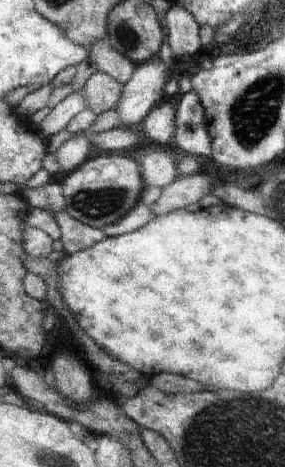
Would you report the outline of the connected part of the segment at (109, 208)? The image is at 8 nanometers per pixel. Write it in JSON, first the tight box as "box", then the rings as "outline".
{"box":[63,153,146,229],"outline":[[[105,153],[90,156],[83,164],[72,170],[63,186],[65,212],[79,222],[95,229],[115,224],[139,203],[146,188],[141,177],[141,167],[135,160],[121,154]]]}

